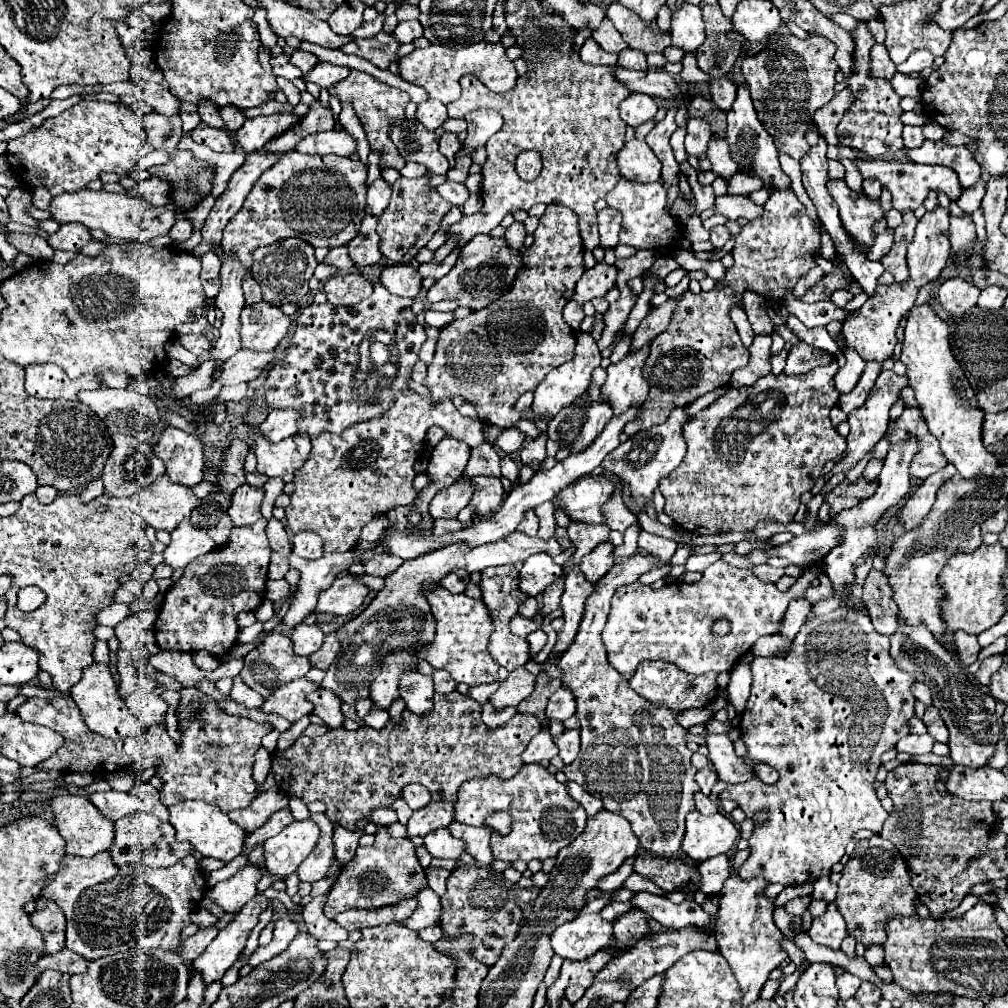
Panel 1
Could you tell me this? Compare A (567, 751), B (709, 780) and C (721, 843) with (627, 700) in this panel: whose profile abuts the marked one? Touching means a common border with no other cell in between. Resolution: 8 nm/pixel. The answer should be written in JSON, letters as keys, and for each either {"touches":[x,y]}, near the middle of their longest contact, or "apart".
{"A":{"touches":[578,751]},"B":{"touches":[695,780]},"C":{"touches":[685,828]}}

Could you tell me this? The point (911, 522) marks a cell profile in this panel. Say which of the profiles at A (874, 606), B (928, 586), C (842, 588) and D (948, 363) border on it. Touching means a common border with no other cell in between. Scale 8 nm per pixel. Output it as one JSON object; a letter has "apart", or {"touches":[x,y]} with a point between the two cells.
{"A":"apart","B":{"touches":[931,508]},"C":{"touches":[903,501]},"D":{"touches":[952,465]}}

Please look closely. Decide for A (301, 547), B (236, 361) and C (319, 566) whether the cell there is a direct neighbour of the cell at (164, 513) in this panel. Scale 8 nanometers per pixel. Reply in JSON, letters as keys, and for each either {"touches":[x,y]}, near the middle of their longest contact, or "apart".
{"A":"apart","B":"apart","C":"apart"}

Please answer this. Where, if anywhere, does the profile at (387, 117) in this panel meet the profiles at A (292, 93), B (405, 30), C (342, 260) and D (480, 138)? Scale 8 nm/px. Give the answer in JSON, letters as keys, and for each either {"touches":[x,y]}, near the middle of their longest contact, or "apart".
{"A":"apart","B":"apart","C":"apart","D":"apart"}

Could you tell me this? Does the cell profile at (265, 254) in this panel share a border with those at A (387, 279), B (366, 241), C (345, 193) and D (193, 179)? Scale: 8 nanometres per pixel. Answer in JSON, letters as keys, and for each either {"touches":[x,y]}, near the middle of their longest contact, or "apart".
{"A":"apart","B":"apart","C":{"touches":[279,240]},"D":"apart"}

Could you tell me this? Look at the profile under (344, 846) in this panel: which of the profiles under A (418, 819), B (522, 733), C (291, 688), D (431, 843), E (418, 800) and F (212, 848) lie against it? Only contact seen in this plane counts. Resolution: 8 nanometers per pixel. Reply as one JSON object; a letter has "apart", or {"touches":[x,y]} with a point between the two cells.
{"A":"apart","B":{"touches":[345,828]},"C":"apart","D":"apart","E":"apart","F":"apart"}

